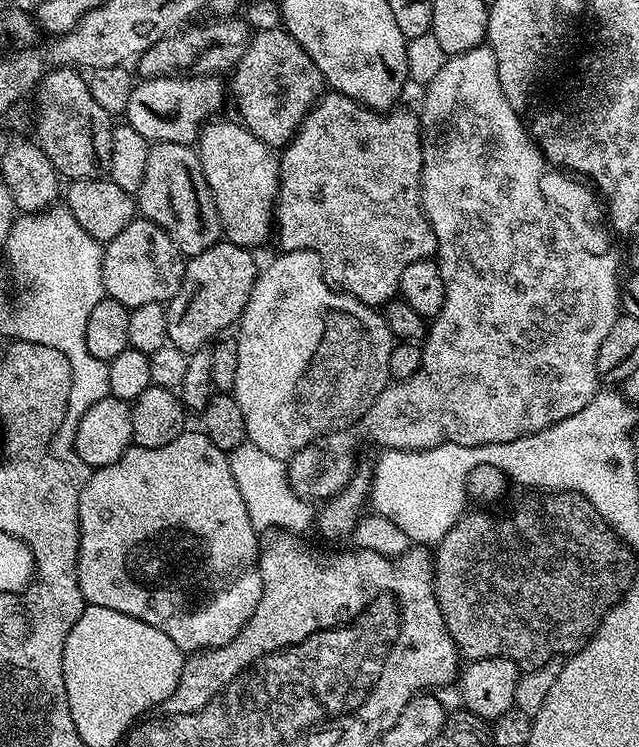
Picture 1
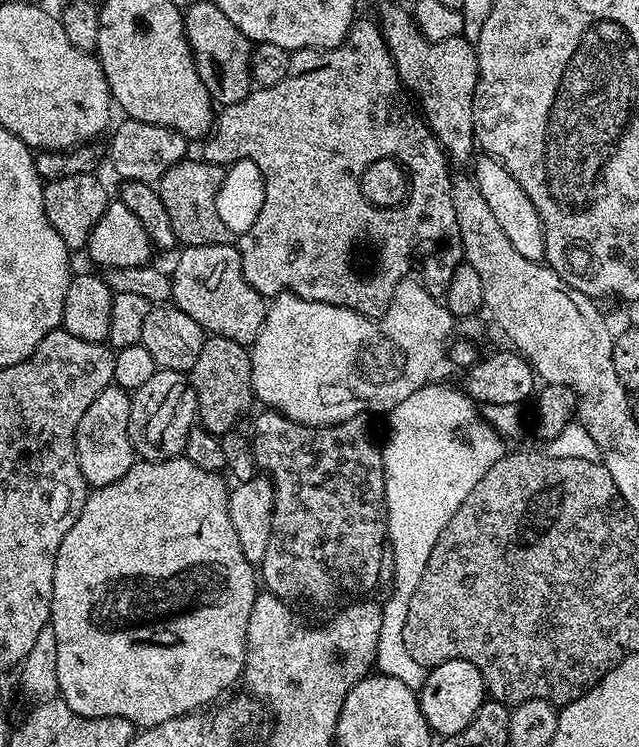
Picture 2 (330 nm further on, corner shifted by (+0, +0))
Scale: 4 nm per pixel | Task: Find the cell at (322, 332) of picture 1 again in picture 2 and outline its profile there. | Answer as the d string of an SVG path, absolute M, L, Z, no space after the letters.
M405 278L394 290L392 305L383 314L375 318L363 316L349 308L339 308L333 304L323 304L313 300L304 300L301 296L295 296L292 292L282 292L278 296L271 297L270 303L264 310L264 321L258 338L250 345L252 358L252 394L257 401L264 403L265 409L280 412L286 418L290 418L299 424L340 424L344 420L352 420L355 416L369 414L368 412L384 412L390 414L401 404L410 398L420 388L425 387L433 379L432 371L439 366L440 360L445 359L450 341L453 339L452 323L454 317L447 307L437 297L431 296L419 279Z

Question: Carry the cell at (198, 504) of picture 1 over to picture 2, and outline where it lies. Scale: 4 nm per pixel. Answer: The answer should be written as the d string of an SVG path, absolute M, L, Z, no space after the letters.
M182 454L170 458L169 460L140 460L139 462L133 463L132 468L126 470L126 474L122 474L122 478L118 478L118 482L110 482L106 486L92 488L91 491L89 491L88 496L84 500L84 505L82 506L82 514L78 514L78 522L74 522L74 526L70 526L70 530L66 530L66 538L62 538L62 546L58 546L56 565L54 566L52 615L50 617L50 623L54 626L55 637L58 644L58 692L66 702L66 706L70 706L70 710L74 710L74 714L89 716L95 720L98 718L106 718L107 716L121 716L122 718L126 718L133 726L153 728L156 724L173 720L179 716L189 715L197 710L203 709L205 706L211 705L213 702L219 701L221 697L225 695L223 692L226 691L235 680L237 683L237 681L241 679L244 671L244 655L246 654L246 626L250 622L250 610L254 610L254 602L258 595L258 572L254 565L245 558L242 554L242 550L238 546L238 534L234 534L234 522L230 522L230 514L228 513L229 491L229 481L225 479L221 473L202 470L198 466L194 466L194 462L190 462Z

